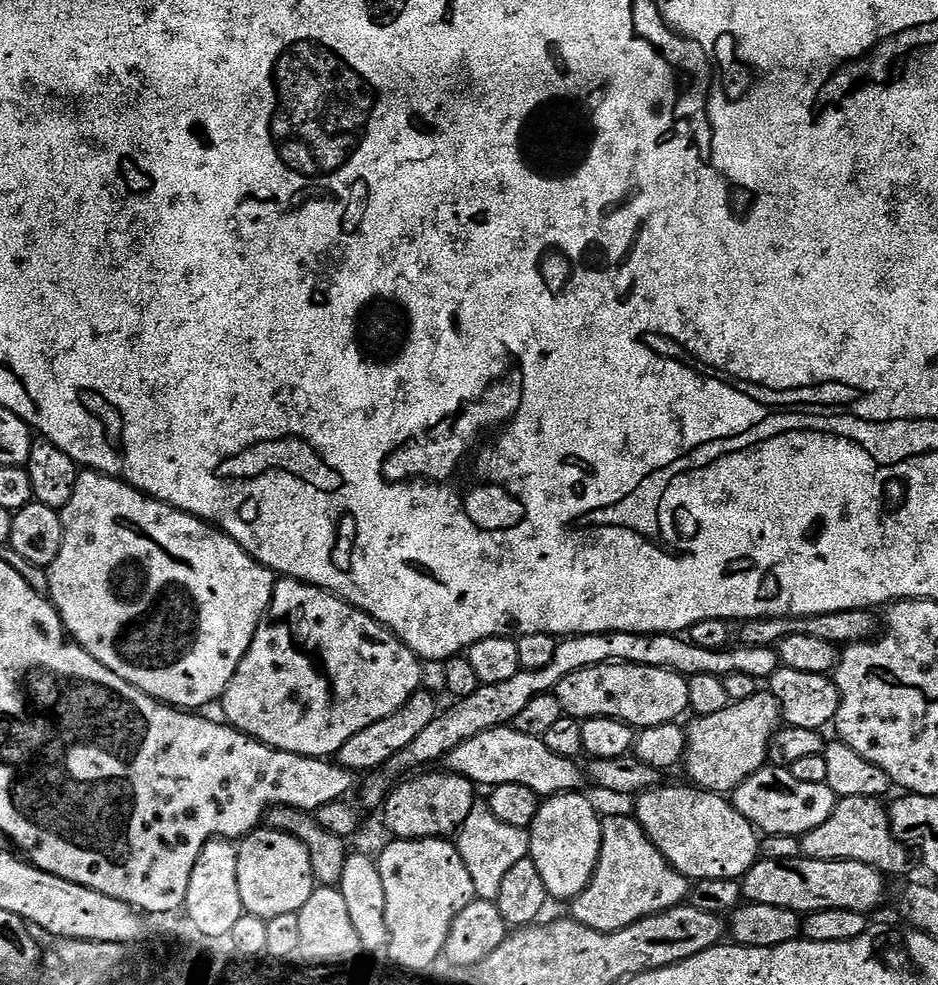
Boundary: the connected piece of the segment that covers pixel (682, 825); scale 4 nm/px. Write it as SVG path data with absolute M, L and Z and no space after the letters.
M667 783L663 786L654 787L650 789L649 792L641 792L634 800L634 804L636 804L634 819L640 823L642 830L650 838L650 842L654 842L654 846L658 846L658 850L662 855L664 855L666 859L668 859L668 861L683 874L683 876L687 876L689 881L695 882L697 880L705 880L706 878L726 878L727 880L740 880L743 878L750 869L753 868L756 861L761 859L761 837L758 835L758 829L756 829L756 827L754 827L754 825L752 825L739 810L737 810L736 805L732 803L731 799L725 798L719 792L705 792L704 789L695 786L683 788L680 784L666 784Z

